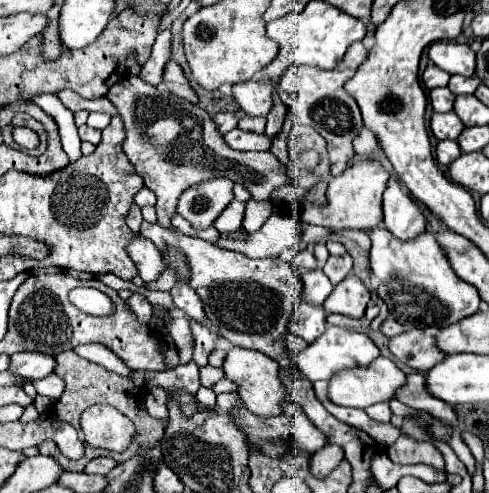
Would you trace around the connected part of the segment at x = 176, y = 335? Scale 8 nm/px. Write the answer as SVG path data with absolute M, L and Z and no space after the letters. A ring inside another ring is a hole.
M175 317L166 328L179 349L180 363L188 363L192 359L194 346L189 320L186 317Z

